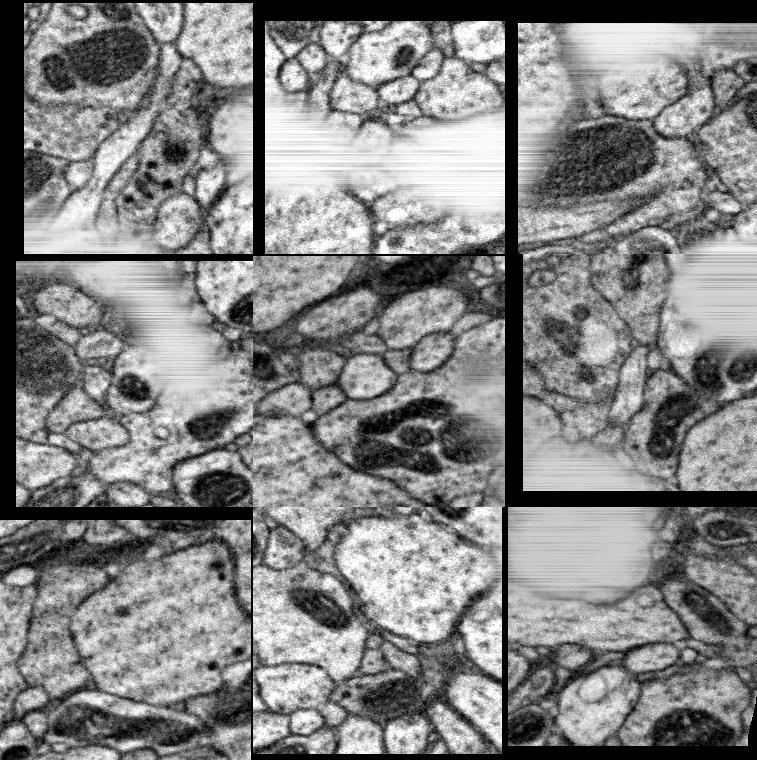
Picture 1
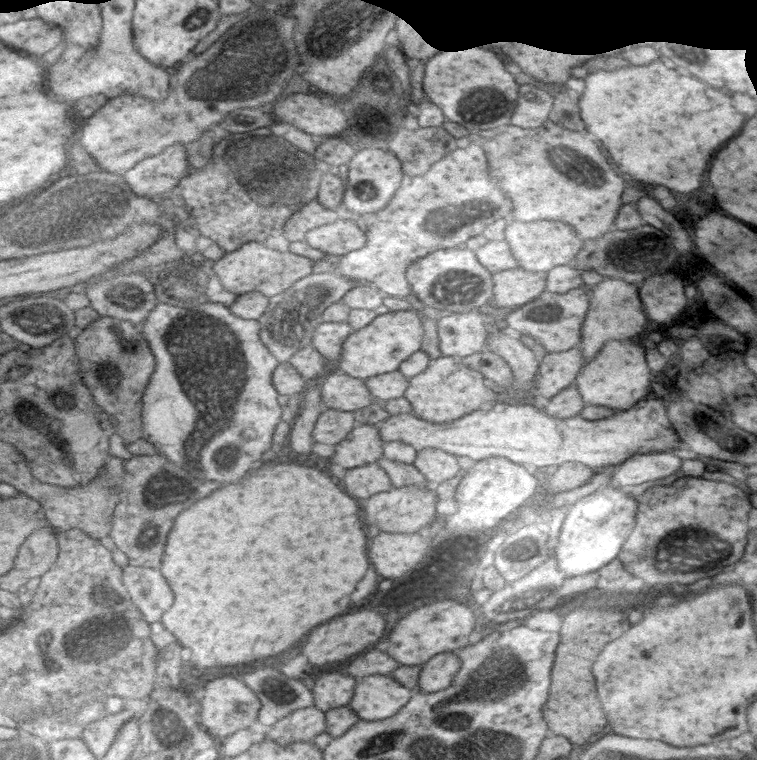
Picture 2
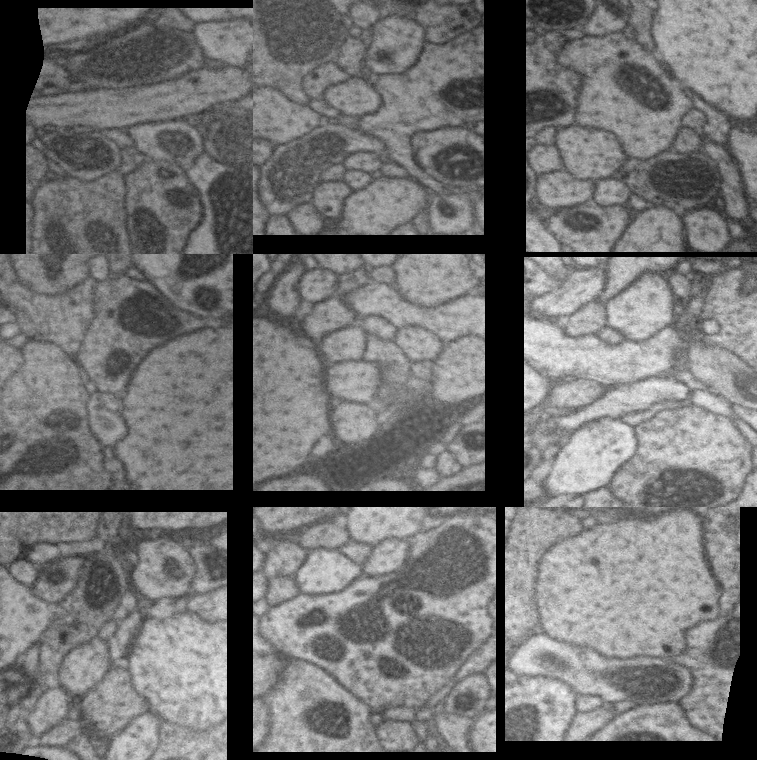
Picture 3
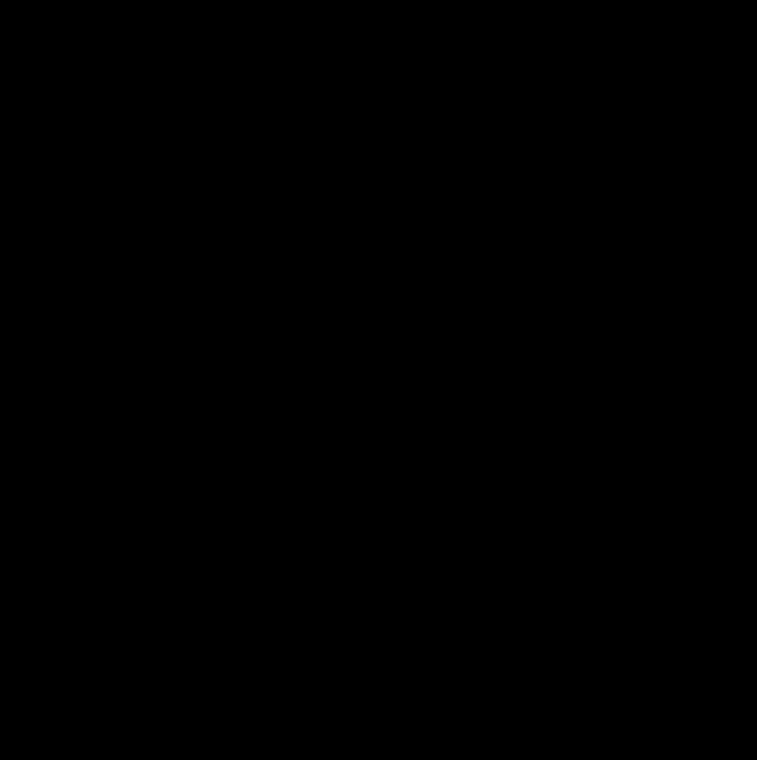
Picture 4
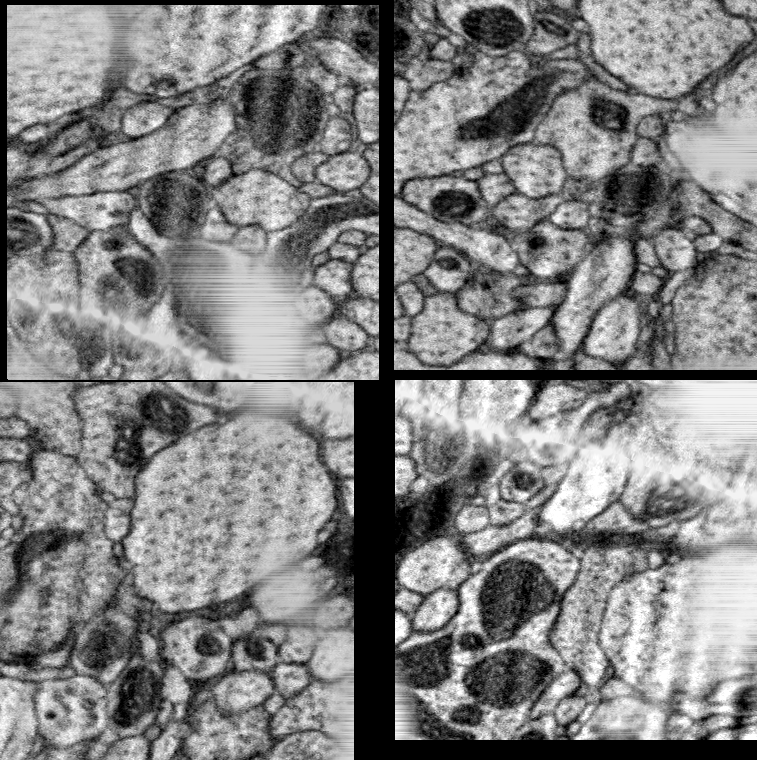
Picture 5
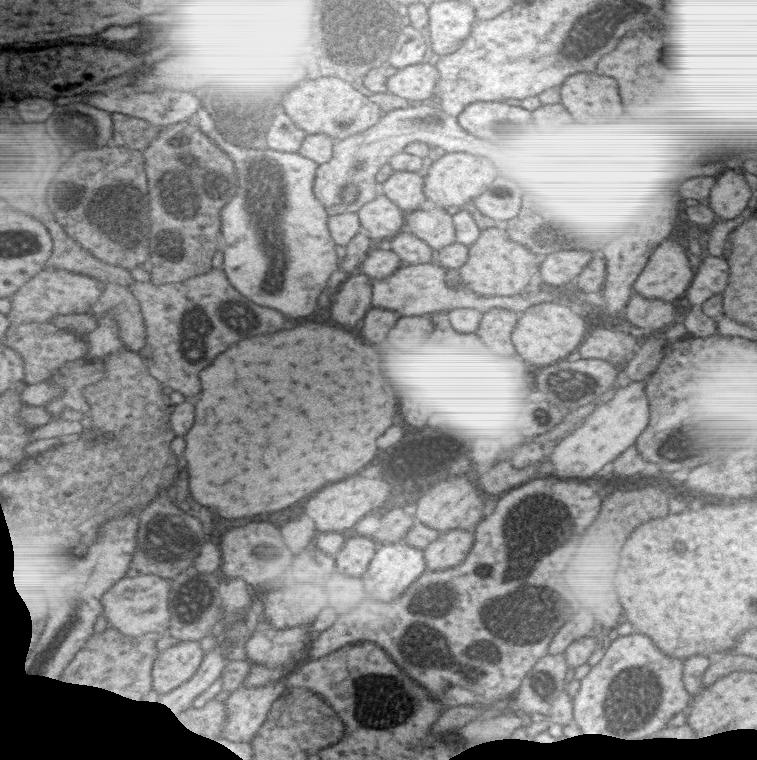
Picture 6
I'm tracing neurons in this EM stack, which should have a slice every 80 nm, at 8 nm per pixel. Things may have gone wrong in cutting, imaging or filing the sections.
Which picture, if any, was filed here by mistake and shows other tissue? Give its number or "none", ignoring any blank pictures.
none

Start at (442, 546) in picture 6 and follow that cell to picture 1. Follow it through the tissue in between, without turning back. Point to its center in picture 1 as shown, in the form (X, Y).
(431, 351)

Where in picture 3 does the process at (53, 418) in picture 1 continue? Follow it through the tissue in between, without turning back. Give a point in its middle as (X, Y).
(322, 77)

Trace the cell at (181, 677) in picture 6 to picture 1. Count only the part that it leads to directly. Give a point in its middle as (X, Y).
(178, 219)

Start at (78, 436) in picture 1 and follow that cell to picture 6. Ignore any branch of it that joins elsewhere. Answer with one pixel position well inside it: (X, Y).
(415, 82)

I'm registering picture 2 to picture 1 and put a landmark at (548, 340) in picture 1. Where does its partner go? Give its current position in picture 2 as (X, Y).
(30, 434)

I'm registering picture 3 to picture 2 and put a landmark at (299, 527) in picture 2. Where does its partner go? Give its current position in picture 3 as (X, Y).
(267, 380)

